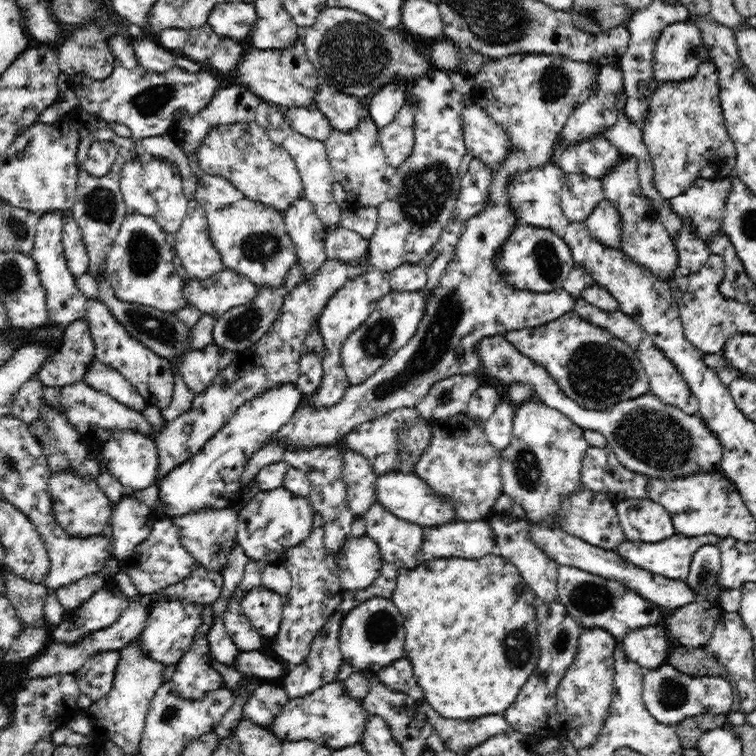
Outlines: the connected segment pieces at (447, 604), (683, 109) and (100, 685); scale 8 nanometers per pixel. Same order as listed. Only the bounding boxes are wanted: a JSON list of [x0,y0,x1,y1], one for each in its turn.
[[391,552,540,720],[641,59,736,199],[75,651,120,702]]

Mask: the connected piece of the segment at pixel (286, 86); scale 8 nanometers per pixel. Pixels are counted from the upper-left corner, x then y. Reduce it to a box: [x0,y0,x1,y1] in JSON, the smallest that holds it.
[235,32,321,108]

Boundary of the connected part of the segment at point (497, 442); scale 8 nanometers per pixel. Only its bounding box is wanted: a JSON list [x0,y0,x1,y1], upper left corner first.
[484,398,514,450]

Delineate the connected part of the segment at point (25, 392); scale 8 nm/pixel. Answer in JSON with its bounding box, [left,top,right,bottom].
[11,378,43,424]

